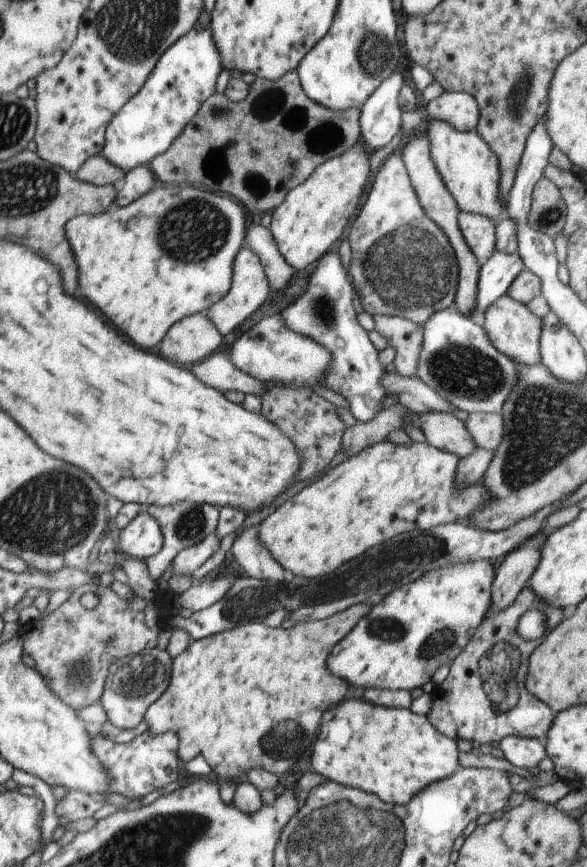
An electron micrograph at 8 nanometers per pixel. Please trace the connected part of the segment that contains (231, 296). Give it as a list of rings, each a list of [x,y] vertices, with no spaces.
[[[248,246],[242,248],[236,259],[236,266],[233,268],[233,287],[230,288],[226,297],[218,300],[207,312],[208,318],[217,326],[222,336],[230,334],[236,326],[240,326],[250,314],[254,314],[268,298],[268,280],[264,274],[264,264],[260,264],[256,253]]]

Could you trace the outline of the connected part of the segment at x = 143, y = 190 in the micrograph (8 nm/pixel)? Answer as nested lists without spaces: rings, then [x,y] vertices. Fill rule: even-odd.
[[[146,165],[136,166],[119,183],[117,207],[127,206],[147,194],[154,186],[155,176]]]

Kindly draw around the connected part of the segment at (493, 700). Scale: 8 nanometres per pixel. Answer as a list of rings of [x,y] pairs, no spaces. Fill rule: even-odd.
[[[529,585],[518,594],[513,604],[502,612],[492,612],[474,632],[472,640],[466,644],[461,654],[456,656],[452,666],[431,694],[432,709],[427,714],[429,722],[444,736],[454,741],[499,743],[506,736],[540,738],[547,735],[557,713],[526,691],[528,664],[534,650],[545,636],[536,640],[524,640],[516,626],[520,616],[530,610],[540,610],[548,618],[550,632],[562,622],[562,609],[548,606],[530,590]]]

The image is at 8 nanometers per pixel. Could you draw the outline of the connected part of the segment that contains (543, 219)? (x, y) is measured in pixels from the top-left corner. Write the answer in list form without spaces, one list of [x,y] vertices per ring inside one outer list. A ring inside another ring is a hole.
[[[540,178],[534,186],[528,220],[534,230],[554,237],[562,231],[567,218],[567,206],[554,181]]]

